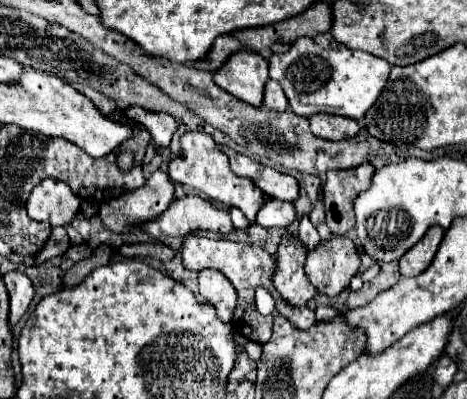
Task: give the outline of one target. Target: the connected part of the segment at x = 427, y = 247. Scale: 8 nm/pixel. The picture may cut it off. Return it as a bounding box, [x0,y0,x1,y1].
[398,227,444,277]

